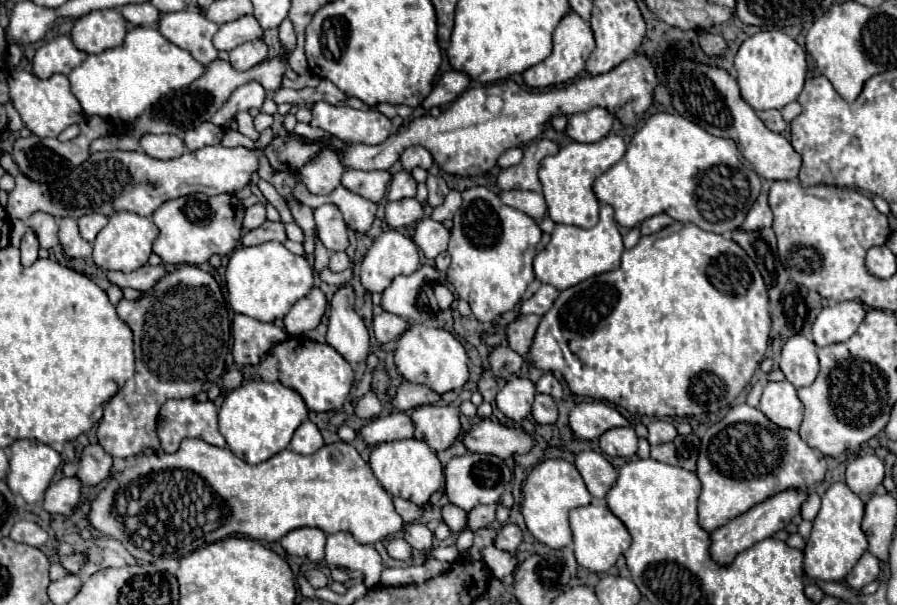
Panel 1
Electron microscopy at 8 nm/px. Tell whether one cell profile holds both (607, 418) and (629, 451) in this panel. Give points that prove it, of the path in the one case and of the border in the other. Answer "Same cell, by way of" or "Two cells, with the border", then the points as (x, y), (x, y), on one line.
Two cells, with the border (598, 441), (603, 436), (603, 433), (606, 433), (607, 431), (609, 431), (609, 429), (614, 429), (617, 427), (632, 427)

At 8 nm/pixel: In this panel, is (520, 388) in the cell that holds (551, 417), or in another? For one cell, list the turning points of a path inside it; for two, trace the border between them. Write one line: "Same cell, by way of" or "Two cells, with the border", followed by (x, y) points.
Two cells, with the border (530, 417), (532, 402), (534, 401), (536, 392)

